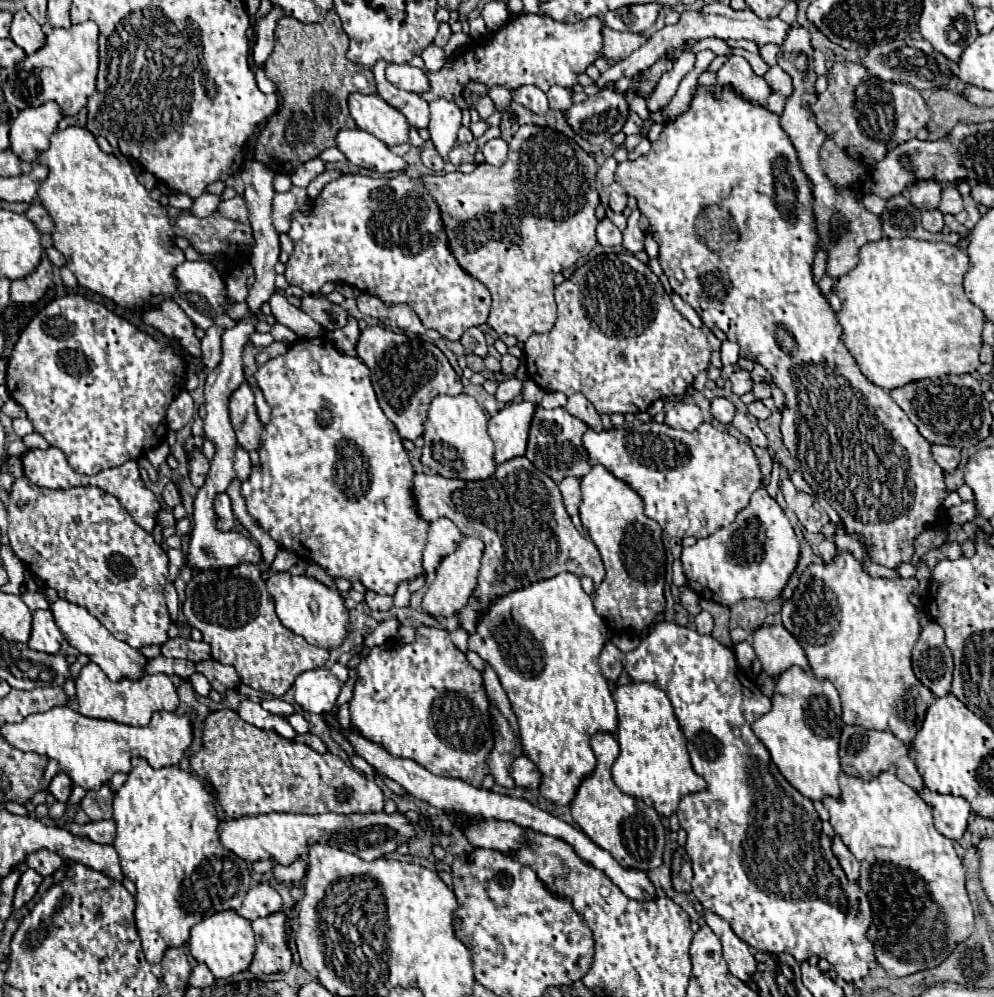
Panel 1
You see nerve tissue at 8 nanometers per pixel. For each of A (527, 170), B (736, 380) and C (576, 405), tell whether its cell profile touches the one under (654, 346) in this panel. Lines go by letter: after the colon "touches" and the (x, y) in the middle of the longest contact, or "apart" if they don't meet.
A: touches (553, 322)
B: apart
C: touches (587, 399)

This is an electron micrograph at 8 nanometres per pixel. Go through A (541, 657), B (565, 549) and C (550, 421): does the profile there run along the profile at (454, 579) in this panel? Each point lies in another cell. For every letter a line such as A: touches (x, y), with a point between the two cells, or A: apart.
A: apart
B: touches (479, 568)
C: apart

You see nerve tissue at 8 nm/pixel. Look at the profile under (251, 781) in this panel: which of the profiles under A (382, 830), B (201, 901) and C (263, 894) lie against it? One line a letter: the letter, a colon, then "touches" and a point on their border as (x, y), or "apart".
A: touches (344, 814)
B: touches (206, 784)
C: apart

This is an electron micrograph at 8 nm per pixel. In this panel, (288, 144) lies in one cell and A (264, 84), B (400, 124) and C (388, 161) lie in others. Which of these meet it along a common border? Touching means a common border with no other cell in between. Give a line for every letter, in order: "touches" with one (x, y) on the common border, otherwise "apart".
A: touches (269, 79)
B: touches (349, 111)
C: touches (340, 131)

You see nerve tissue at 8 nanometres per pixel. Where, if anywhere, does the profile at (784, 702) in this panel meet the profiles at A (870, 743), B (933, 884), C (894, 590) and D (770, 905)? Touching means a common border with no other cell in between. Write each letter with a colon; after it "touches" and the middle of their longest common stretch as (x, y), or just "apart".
A: touches (838, 748)
B: touches (840, 791)
C: touches (835, 689)
D: touches (771, 756)

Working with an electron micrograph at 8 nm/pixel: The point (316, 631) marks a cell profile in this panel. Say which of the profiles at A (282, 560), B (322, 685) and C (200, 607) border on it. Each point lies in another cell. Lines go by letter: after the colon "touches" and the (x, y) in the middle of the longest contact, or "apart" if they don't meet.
A: touches (275, 573)
B: apart
C: touches (288, 627)

